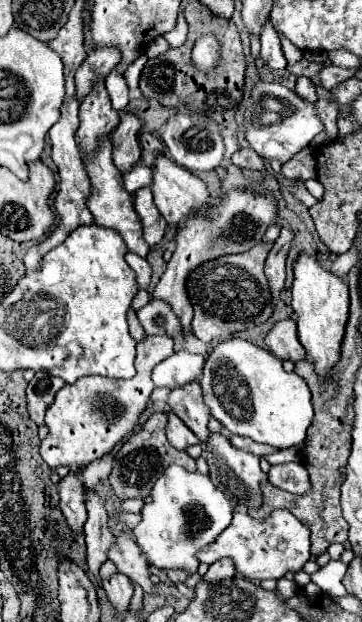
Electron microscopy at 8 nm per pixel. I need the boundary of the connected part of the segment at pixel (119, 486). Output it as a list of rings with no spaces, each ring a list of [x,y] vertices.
[[[154,412],[146,420],[142,430],[132,434],[116,452],[108,482],[118,500],[126,500],[126,498],[142,498],[144,500],[150,494],[150,488],[158,480],[162,470],[170,464],[180,464],[182,468],[186,468],[190,472],[196,470],[196,460],[190,458],[186,452],[180,452],[174,446],[170,446],[170,442],[166,440],[166,422],[168,422],[168,416],[164,412]]]

